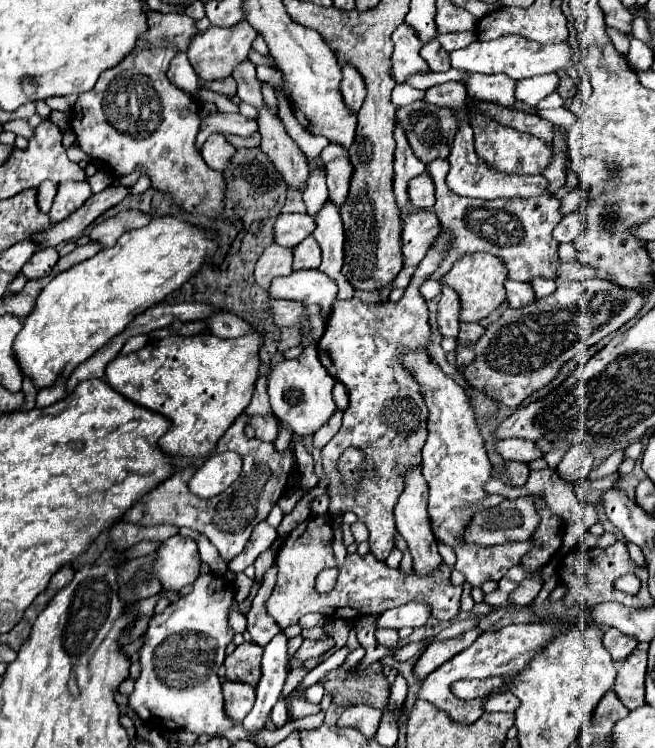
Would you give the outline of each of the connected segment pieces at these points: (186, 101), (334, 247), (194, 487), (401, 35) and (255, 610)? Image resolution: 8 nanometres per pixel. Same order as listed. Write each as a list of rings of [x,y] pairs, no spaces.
[[[146,3],[142,9],[148,17],[148,31],[144,39],[116,67],[102,73],[94,91],[78,95],[70,113],[70,127],[78,137],[80,149],[102,161],[116,175],[130,175],[140,167],[152,181],[152,187],[172,195],[172,201],[194,215],[218,217],[224,213],[224,175],[210,169],[194,147],[200,127],[198,105],[192,97],[178,91],[168,77],[168,63],[176,53],[186,51],[190,37],[198,33],[194,19],[184,13],[150,11]]]
[[[324,203],[322,211],[316,219],[316,231],[312,233],[322,249],[322,263],[318,271],[326,273],[338,285],[336,299],[350,299],[354,297],[354,287],[342,275],[344,265],[344,229],[340,221],[340,211],[332,203]]]
[[[234,451],[212,455],[188,481],[188,487],[198,497],[214,497],[226,491],[240,475],[242,459]]]
[[[404,23],[394,31],[394,53],[392,53],[392,75],[396,83],[404,83],[410,75],[418,71],[428,71],[426,61],[420,57],[422,43],[418,43],[418,37],[410,27]]]
[[[272,565],[266,571],[262,587],[258,589],[258,595],[252,601],[250,613],[246,615],[246,619],[248,619],[248,633],[250,633],[252,641],[256,645],[260,645],[260,647],[266,647],[278,635],[278,631],[280,631],[278,623],[274,623],[270,619],[270,615],[266,615],[266,609],[264,609],[264,603],[270,597],[270,591],[274,587],[274,579],[276,579],[276,565]]]

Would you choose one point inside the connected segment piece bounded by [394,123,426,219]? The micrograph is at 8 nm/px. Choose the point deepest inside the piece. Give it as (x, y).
(406, 165)

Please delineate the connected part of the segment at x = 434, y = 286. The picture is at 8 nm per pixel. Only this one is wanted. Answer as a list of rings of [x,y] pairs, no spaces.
[[[426,281],[426,283],[422,283],[420,285],[420,293],[424,295],[424,299],[432,299],[432,297],[436,297],[436,295],[440,295],[440,291],[442,291],[442,285],[440,285],[440,281]]]

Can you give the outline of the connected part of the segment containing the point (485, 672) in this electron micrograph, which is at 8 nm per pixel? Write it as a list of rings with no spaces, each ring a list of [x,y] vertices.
[[[522,623],[522,625],[508,625],[498,631],[484,631],[468,649],[460,651],[452,659],[448,659],[444,665],[440,665],[436,671],[432,671],[428,677],[422,679],[418,689],[418,699],[432,703],[440,711],[448,713],[448,717],[458,725],[470,725],[476,719],[482,717],[482,699],[476,701],[462,701],[452,691],[450,685],[460,679],[480,679],[480,677],[494,677],[504,675],[510,677],[514,671],[522,671],[526,663],[536,655],[538,649],[542,649],[554,635],[558,635],[564,627],[554,625],[542,625],[542,623]]]

